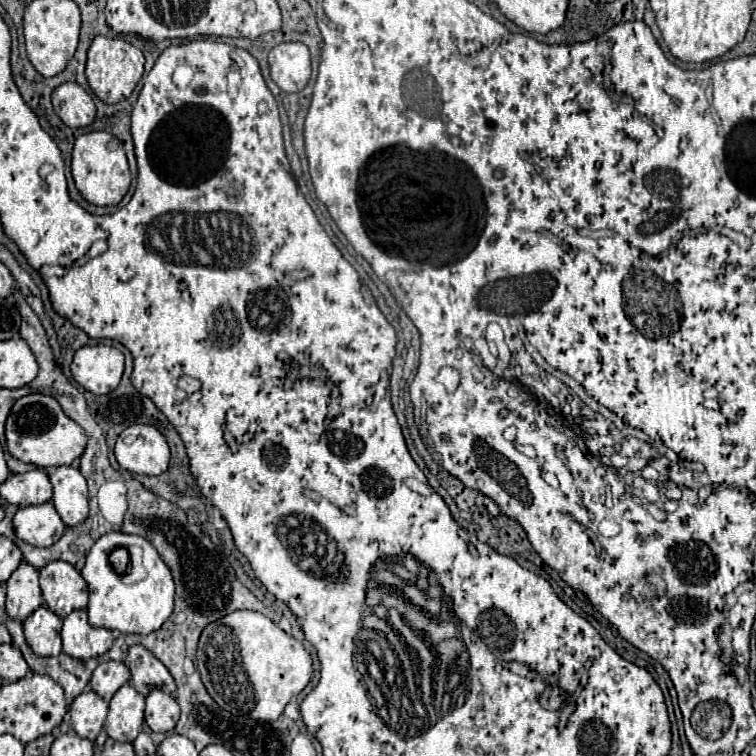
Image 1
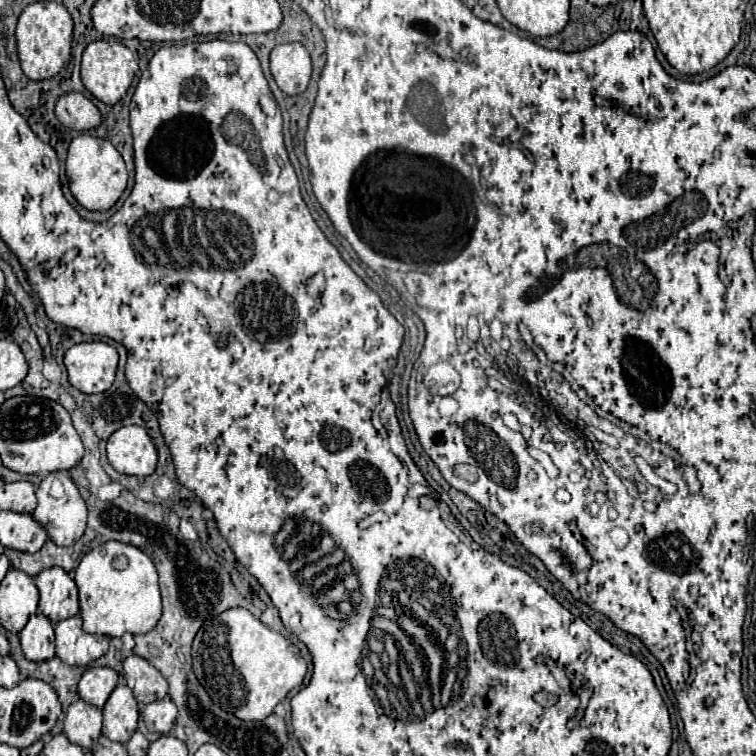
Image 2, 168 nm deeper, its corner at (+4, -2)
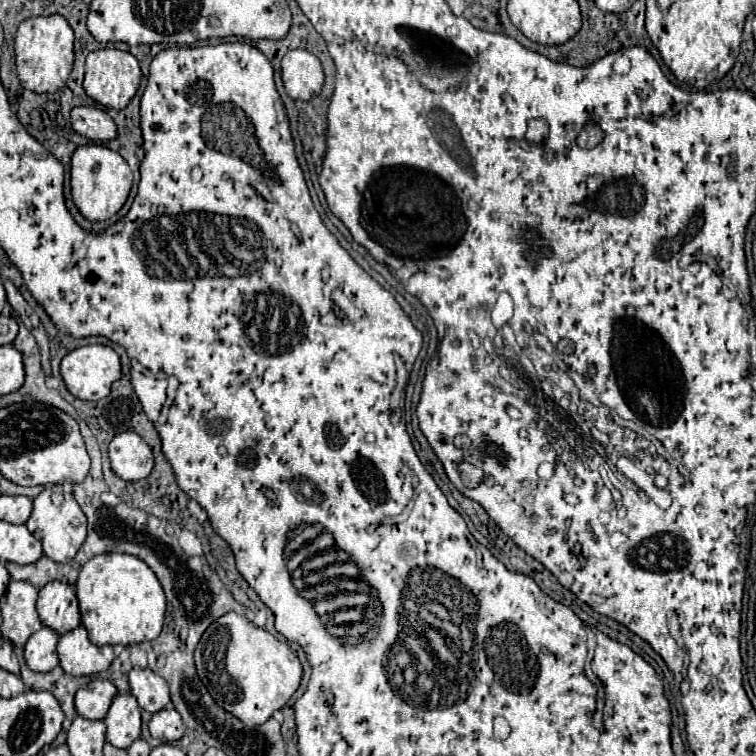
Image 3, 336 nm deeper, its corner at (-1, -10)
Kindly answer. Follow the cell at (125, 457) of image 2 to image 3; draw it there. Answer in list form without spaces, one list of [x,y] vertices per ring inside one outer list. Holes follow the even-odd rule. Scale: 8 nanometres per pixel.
[[[133,431],[115,435],[109,443],[109,461],[115,475],[125,481],[145,479],[155,465],[151,447]]]

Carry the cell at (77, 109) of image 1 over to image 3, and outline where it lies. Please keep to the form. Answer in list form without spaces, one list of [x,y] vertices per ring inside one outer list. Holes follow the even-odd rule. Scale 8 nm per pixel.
[[[89,105],[71,111],[71,127],[91,141],[109,141],[117,135],[117,127],[105,109]]]

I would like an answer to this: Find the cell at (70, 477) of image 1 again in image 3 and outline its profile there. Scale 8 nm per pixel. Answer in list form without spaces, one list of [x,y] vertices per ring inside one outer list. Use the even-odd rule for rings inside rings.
[[[63,485],[45,487],[33,499],[33,513],[25,525],[43,543],[45,555],[57,563],[69,563],[87,539],[87,517],[75,501],[73,493],[63,491]]]

